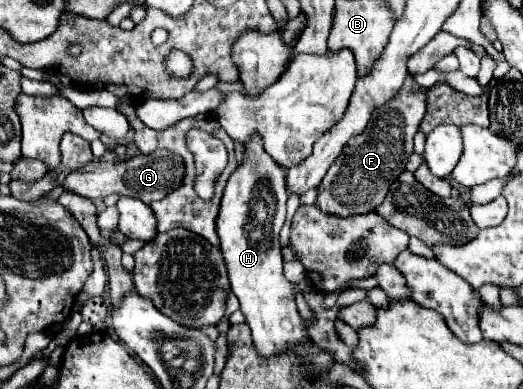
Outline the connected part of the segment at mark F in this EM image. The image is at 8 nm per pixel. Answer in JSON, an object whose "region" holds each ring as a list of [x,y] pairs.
{"region":[[[407,77],[403,87],[399,89],[399,93],[389,103],[385,103],[383,107],[373,111],[373,117],[371,117],[367,129],[357,137],[355,143],[349,143],[343,149],[343,153],[335,159],[335,163],[329,167],[327,175],[323,177],[323,181],[319,185],[317,205],[321,207],[321,211],[325,211],[329,215],[339,215],[339,217],[373,211],[385,199],[389,185],[405,171],[407,157],[413,151],[413,135],[417,133],[423,115],[425,115],[425,89],[419,87],[413,81],[413,77]]]}

